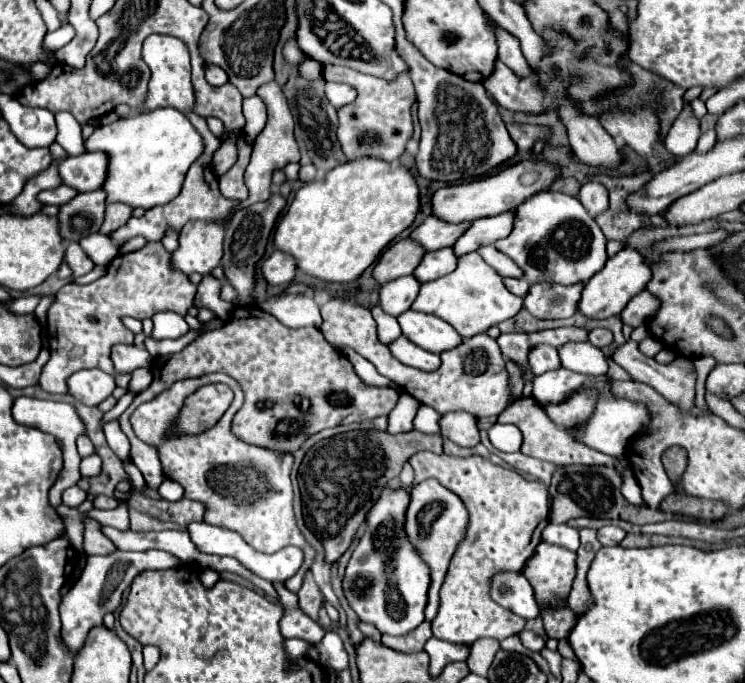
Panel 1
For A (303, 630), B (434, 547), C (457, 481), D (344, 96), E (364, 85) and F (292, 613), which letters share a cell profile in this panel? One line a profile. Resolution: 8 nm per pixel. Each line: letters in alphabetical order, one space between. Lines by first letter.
A F
B
C
D
E

